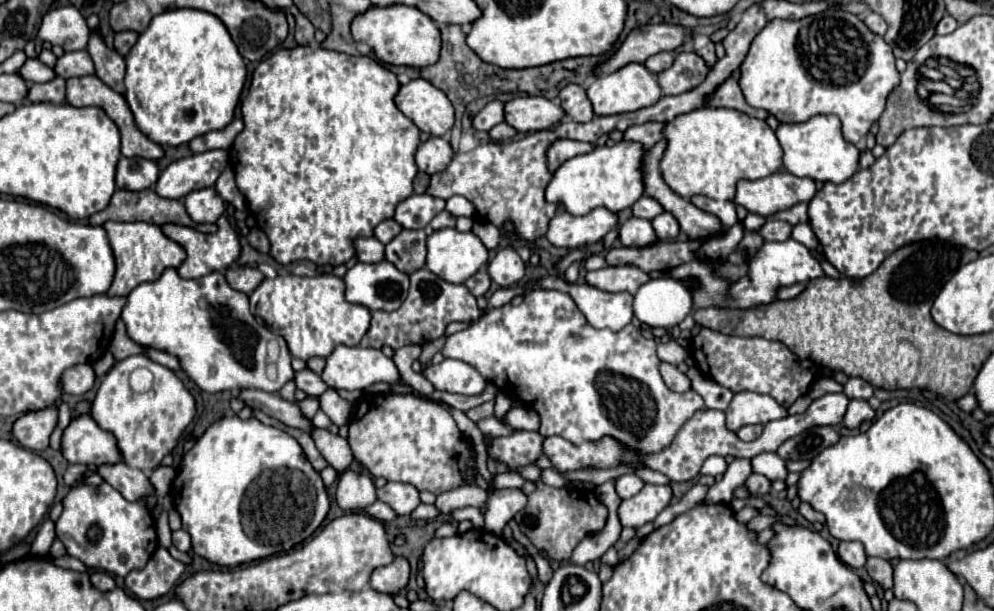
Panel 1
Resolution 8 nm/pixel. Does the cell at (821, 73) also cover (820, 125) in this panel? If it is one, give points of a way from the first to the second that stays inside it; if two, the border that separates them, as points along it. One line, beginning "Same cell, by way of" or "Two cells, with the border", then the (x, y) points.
Two cells, with the border (782, 123), (801, 123), (807, 122), (807, 120), (818, 115), (835, 115), (840, 118), (843, 138), (859, 145)

